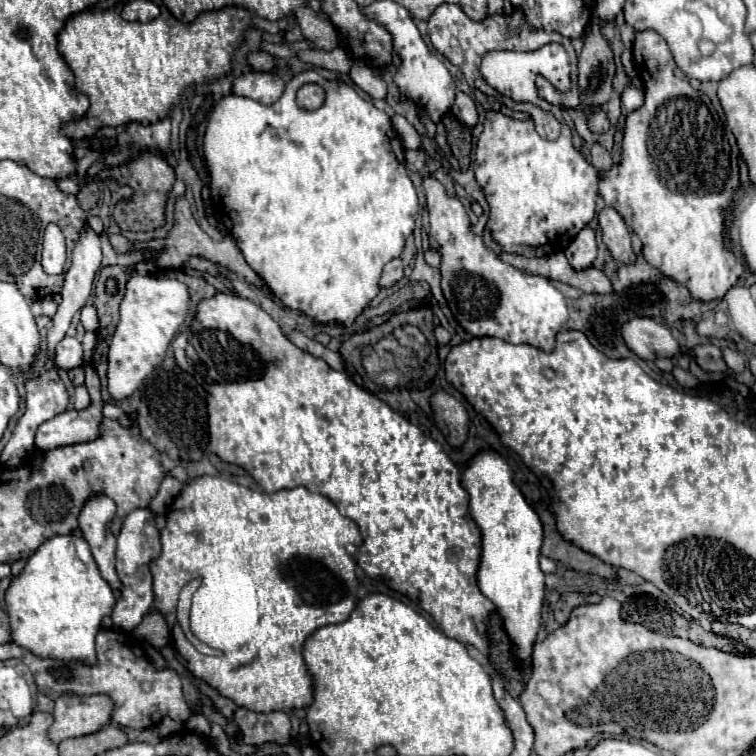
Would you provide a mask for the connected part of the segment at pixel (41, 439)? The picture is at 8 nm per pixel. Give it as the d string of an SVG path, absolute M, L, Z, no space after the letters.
M89 365L85 367L85 385L91 395L89 407L83 411L63 411L53 419L45 421L35 435L35 447L41 451L51 451L53 447L87 443L101 435L103 423L103 401L99 393L99 385L93 385L93 379L99 379L97 371Z

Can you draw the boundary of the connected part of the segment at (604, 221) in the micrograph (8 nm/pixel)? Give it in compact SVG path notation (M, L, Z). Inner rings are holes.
M603 207L599 213L599 227L603 233L603 243L611 251L615 261L635 263L635 253L631 247L631 235L623 217L613 207Z

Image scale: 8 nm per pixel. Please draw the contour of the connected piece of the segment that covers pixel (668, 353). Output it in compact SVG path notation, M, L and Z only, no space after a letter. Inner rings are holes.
M637 317L623 323L621 335L625 345L641 359L653 361L657 357L673 357L679 351L671 331L649 317Z

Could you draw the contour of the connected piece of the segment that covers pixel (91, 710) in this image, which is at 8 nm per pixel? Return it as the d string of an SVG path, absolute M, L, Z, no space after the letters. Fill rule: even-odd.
M61 695L55 701L55 723L49 727L49 739L61 743L69 737L83 737L97 733L111 721L113 701L107 695L71 697Z

